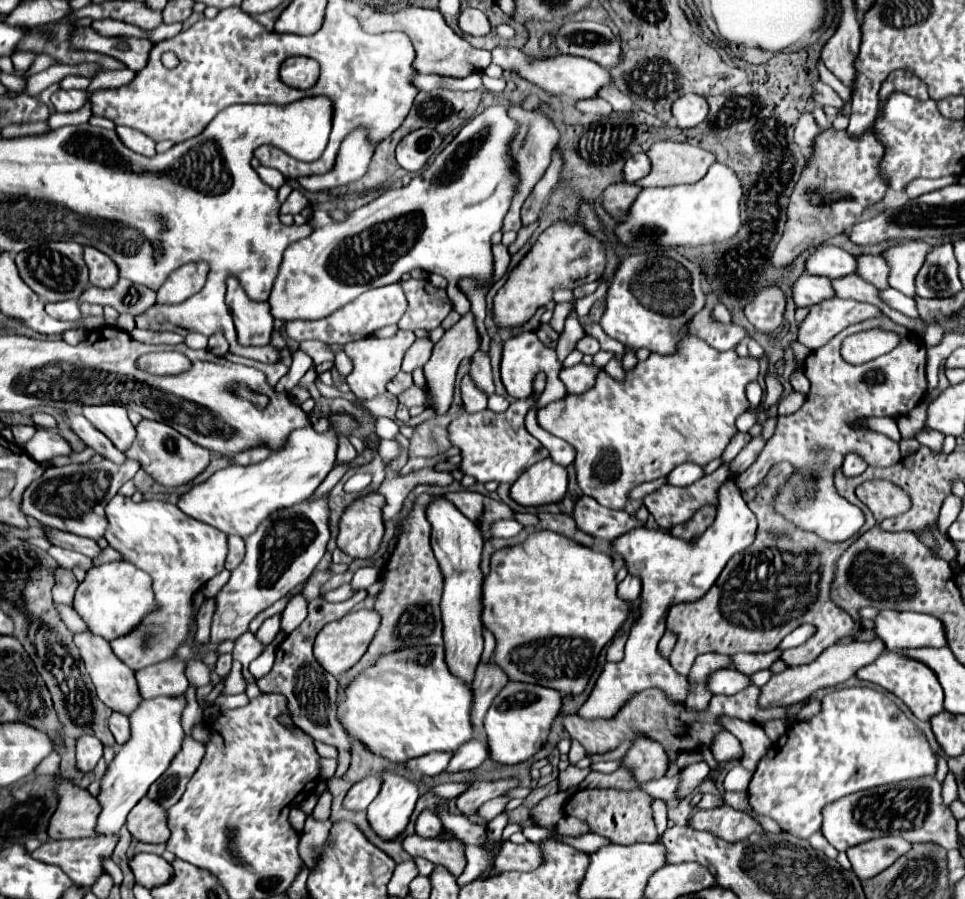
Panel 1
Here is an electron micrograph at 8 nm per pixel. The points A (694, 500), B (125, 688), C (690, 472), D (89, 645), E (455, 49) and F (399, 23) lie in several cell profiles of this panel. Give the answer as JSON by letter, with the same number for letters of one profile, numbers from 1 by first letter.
{"A":1,"B":2,"C":3,"D":2,"E":4,"F":4}

